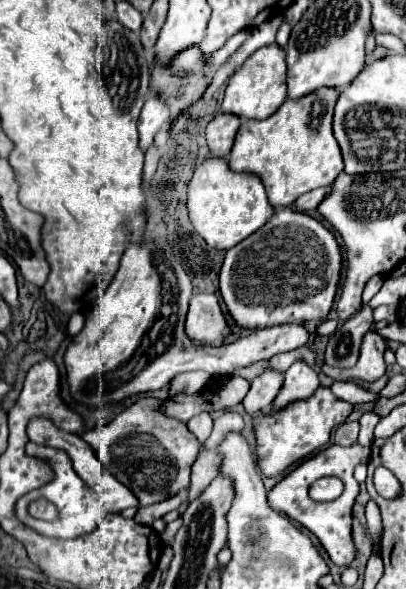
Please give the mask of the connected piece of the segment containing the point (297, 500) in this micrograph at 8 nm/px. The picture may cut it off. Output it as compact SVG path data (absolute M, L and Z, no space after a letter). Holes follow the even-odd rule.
M356 443L350 445L350 447L330 445L328 449L322 449L314 457L300 463L290 475L286 475L282 481L278 481L270 491L270 507L274 507L280 513L286 513L290 519L294 519L294 521L302 523L306 529L310 529L320 539L320 543L324 545L330 559L336 565L342 565L342 567L350 565L356 557L356 547L354 547L354 541L352 541L352 505L354 505L356 495L358 495L358 483L352 477L352 469L360 461L366 461L366 459L368 459L366 449L356 445ZM320 477L338 477L338 479L342 479L344 493L338 499L328 501L328 503L312 501L308 497L308 489Z

